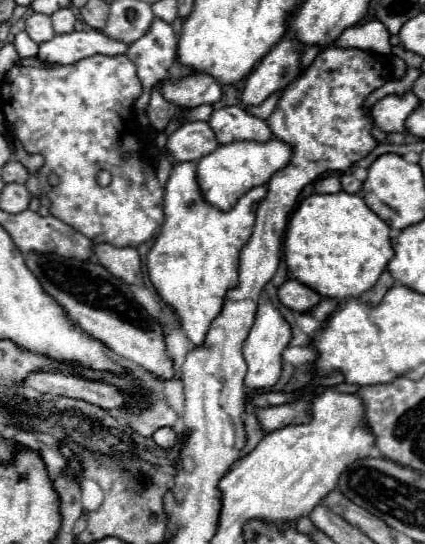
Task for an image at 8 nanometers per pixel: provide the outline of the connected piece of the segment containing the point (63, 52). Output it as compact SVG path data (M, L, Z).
M73 31L67 35L55 35L51 41L41 45L41 59L57 65L71 65L83 57L91 57L95 53L103 55L121 55L127 51L127 45L115 39L105 37L101 31Z

